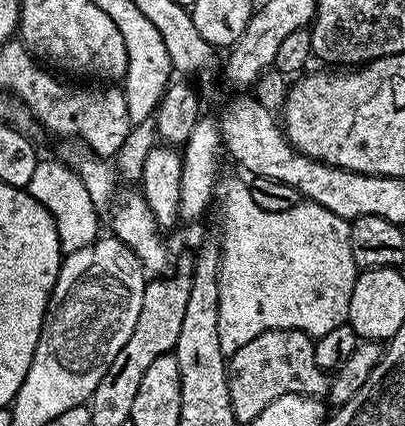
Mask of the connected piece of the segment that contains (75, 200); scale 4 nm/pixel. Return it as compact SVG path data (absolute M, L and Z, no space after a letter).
M59 159L38 160L34 174L31 175L31 183L26 189L37 202L43 203L45 209L55 219L60 247L64 254L74 253L80 247L89 246L91 242L98 240L101 215L87 192L86 184L66 163Z

